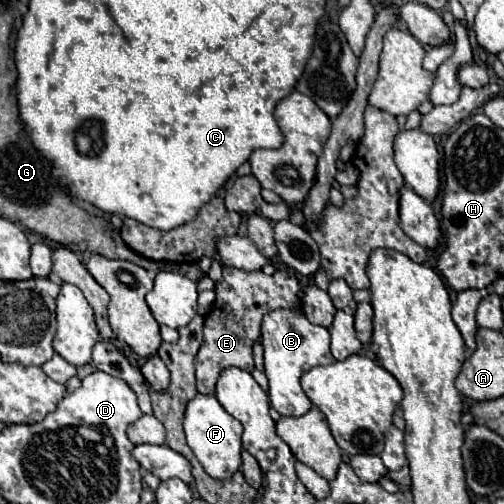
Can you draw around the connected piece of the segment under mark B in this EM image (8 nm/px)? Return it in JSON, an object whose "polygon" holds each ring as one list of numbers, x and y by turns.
{"polygon":[[278,309,264,315,262,321,262,347,264,347,264,373,270,381,268,397,280,415,304,415,310,411,312,401,306,397,300,377,316,365,334,361,330,353,330,333,326,327,312,325,302,313]]}

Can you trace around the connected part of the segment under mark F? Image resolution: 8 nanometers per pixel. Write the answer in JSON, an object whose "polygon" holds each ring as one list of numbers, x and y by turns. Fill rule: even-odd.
{"polygon":[[196,395,188,407,184,417,184,433,190,449,198,457,204,471,214,479,230,479,240,469,240,453,242,453,242,423,236,421,212,395]]}

